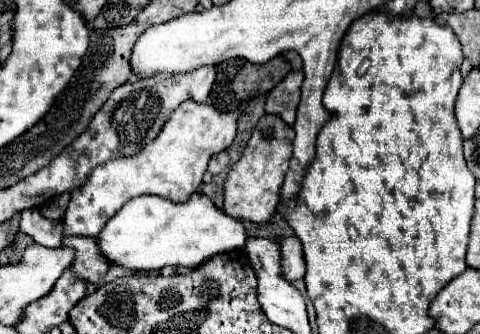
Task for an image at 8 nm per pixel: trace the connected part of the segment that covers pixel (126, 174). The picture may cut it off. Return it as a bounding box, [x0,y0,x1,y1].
[64,100,252,238]

